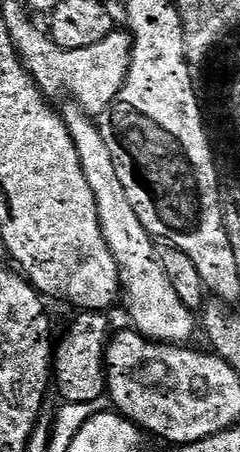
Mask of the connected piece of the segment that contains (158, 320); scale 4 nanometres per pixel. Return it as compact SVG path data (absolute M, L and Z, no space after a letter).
M75 102L68 104L60 110L60 115L77 150L88 190L92 190L94 195L102 237L110 251L110 257L114 259L114 267L118 270L120 292L123 297L126 295L126 312L134 323L131 324L133 331L160 344L185 345L194 328L196 332L195 313L186 308L180 298L176 298L172 284L168 282L156 255L156 248L154 252L155 241L140 226L138 219L123 200L122 189L118 187L109 166L110 155L95 121Z

